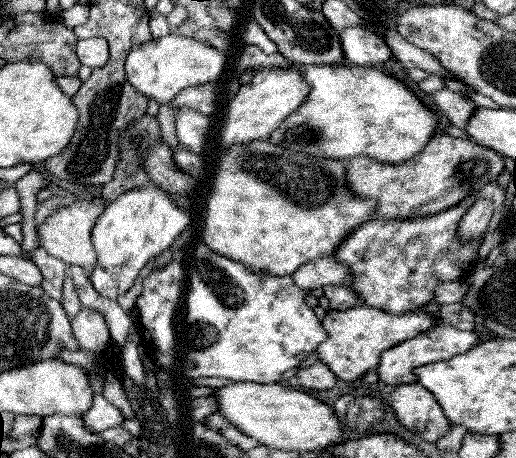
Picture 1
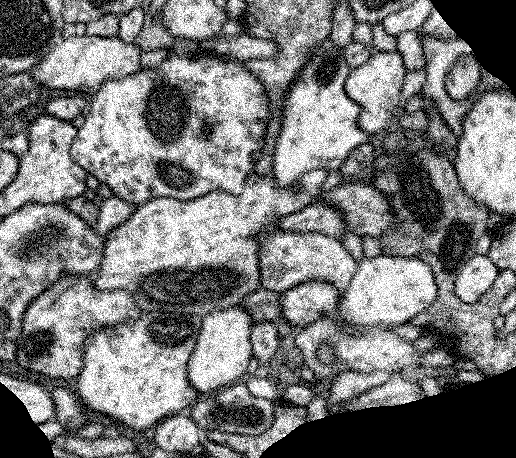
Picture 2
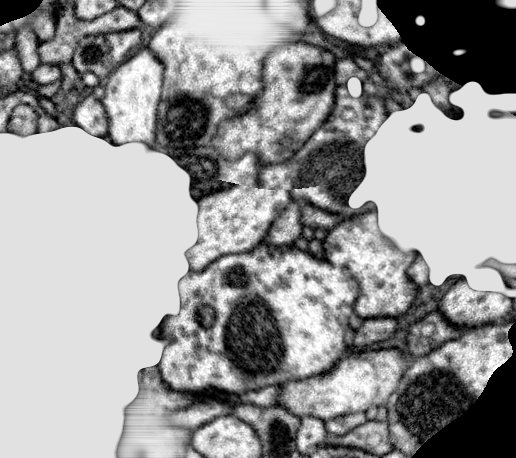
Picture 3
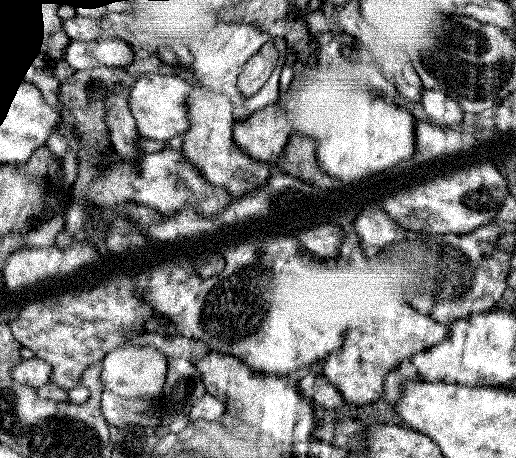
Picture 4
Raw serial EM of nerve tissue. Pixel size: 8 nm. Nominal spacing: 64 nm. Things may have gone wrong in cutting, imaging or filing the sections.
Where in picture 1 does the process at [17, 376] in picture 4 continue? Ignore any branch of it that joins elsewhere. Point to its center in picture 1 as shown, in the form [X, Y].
[102, 415]

